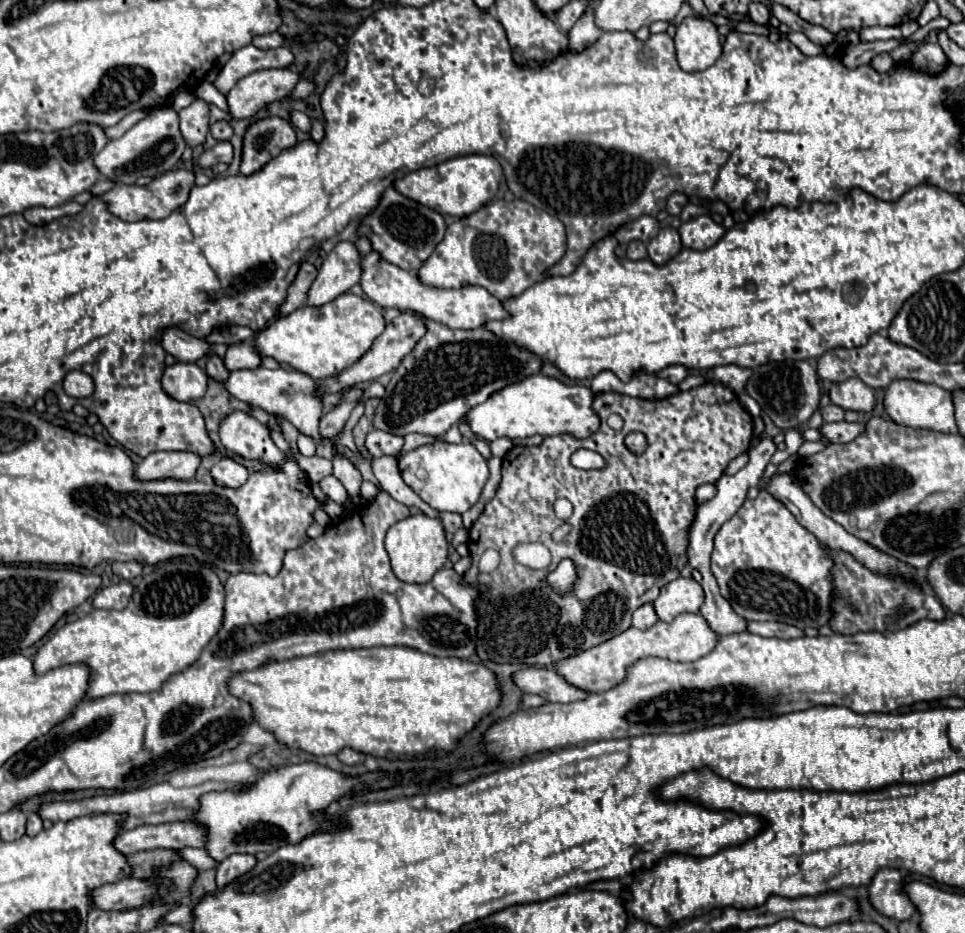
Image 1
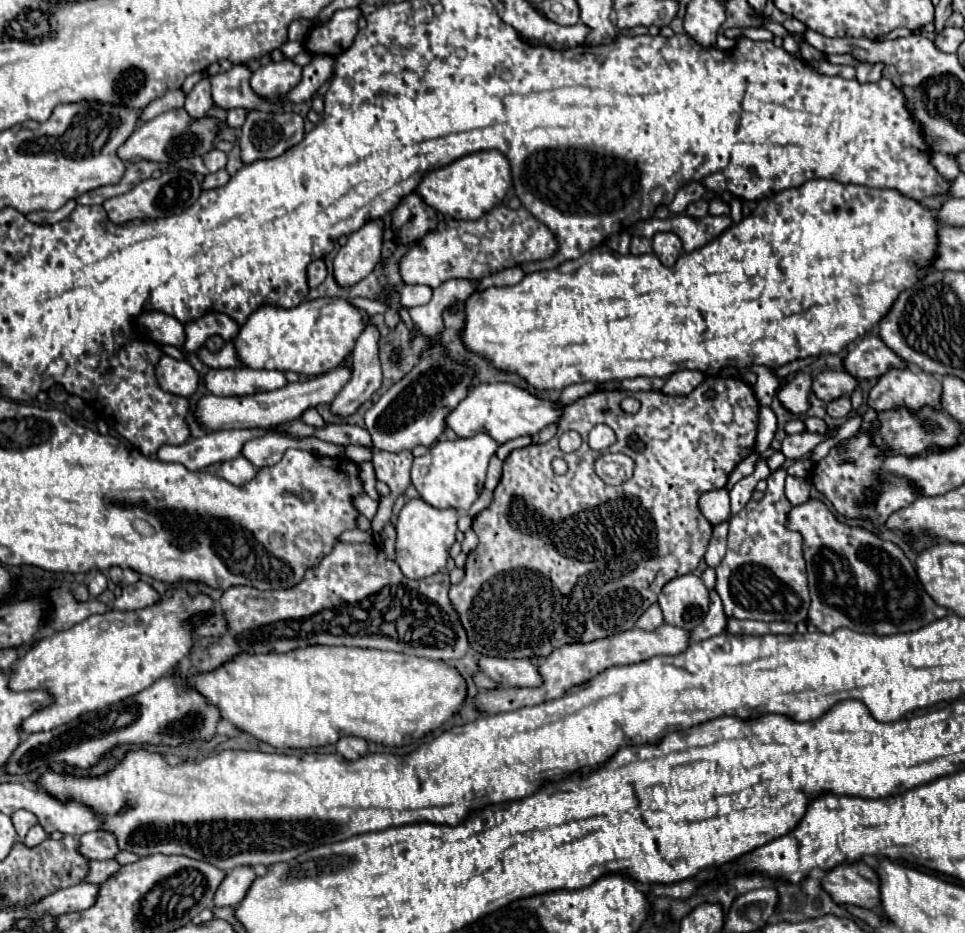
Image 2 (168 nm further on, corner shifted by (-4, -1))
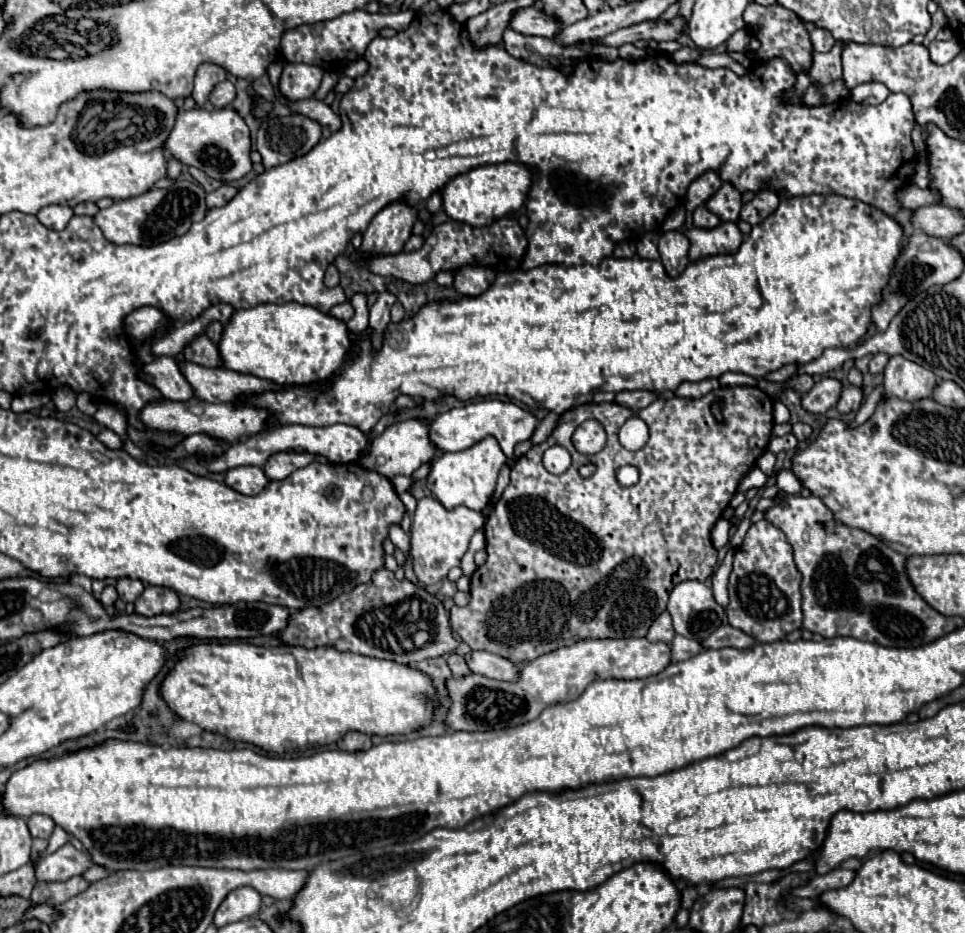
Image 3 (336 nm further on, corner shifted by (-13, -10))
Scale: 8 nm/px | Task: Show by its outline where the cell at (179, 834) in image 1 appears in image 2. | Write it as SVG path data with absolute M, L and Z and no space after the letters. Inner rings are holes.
M93 831L85 833L81 839L81 853L89 859L113 859L121 849L117 845L117 837L109 831Z

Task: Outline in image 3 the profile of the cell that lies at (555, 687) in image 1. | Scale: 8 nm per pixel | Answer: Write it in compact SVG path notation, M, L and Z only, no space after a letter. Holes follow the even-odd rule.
M474 650L464 656L468 668L476 674L494 678L494 680L514 680L518 678L518 666L506 658L500 658L486 650Z

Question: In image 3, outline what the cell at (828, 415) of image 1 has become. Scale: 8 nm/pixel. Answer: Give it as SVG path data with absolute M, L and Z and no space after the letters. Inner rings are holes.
M842 382L842 394L840 394L840 400L838 400L836 408L838 408L840 414L856 412L862 404L862 398L864 398L864 388L862 386Z

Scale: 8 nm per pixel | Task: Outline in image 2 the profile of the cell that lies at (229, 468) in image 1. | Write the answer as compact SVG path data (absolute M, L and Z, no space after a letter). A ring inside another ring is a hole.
M237 455L235 459L231 461L223 461L221 467L217 469L217 475L233 485L245 485L249 483L253 477L255 477L257 469L243 457L243 455Z

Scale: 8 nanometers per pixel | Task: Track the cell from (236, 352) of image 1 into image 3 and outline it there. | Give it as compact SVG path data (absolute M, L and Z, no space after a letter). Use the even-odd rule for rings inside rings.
M200 334L192 342L186 344L184 346L184 356L186 356L186 360L196 362L200 366L210 366L210 368L222 366L218 348L216 348L216 344L210 342L210 338L206 338L206 334Z

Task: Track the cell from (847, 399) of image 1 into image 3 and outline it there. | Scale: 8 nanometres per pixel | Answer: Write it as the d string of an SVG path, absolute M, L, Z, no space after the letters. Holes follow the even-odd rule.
M822 378L818 380L810 392L806 392L802 396L802 408L812 412L812 414L822 414L828 408L836 406L838 398L842 392L842 384L840 380L834 378Z

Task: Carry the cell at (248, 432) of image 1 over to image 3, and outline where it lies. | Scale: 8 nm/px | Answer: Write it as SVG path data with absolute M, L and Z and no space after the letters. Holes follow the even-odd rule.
M278 452L272 454L264 466L264 472L270 480L284 480L294 470L308 466L314 460L310 454L294 454L294 452Z

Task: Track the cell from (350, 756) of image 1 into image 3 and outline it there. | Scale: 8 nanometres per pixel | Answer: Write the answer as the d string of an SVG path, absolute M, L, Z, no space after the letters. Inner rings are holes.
M346 732L342 738L342 750L366 750L366 746L372 746L372 740L362 732Z

